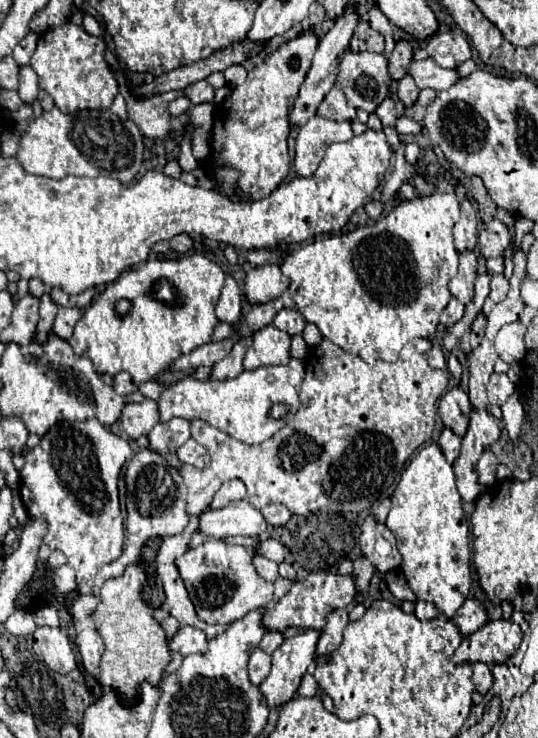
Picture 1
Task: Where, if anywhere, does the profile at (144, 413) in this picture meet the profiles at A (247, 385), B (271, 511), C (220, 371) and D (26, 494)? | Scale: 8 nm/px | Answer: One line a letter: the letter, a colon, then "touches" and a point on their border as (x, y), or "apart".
A: touches (157, 410)
B: apart
C: apart
D: touches (127, 438)

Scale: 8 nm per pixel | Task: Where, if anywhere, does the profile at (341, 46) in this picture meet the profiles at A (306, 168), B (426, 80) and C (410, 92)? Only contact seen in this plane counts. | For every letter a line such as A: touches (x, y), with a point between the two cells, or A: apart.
A: touches (306, 121)
B: apart
C: apart

